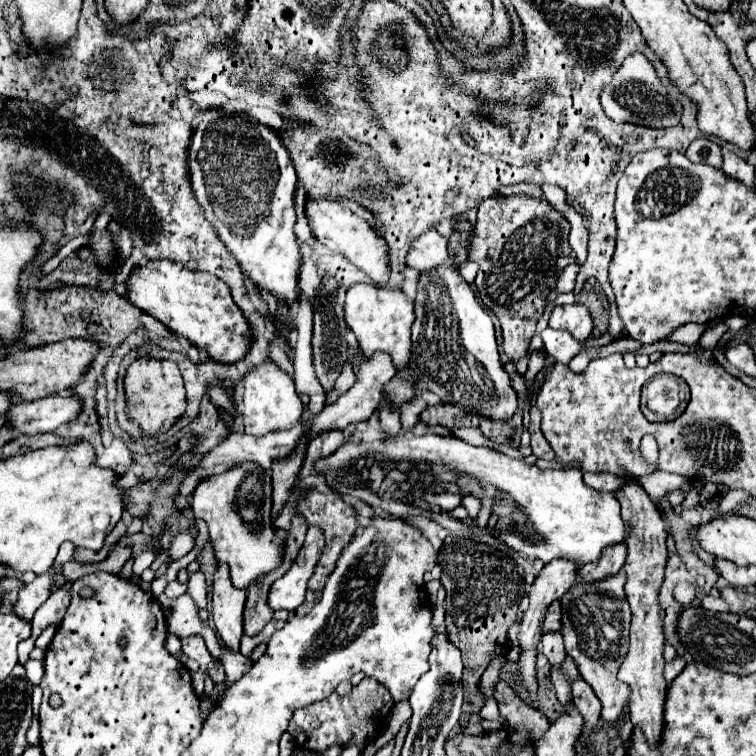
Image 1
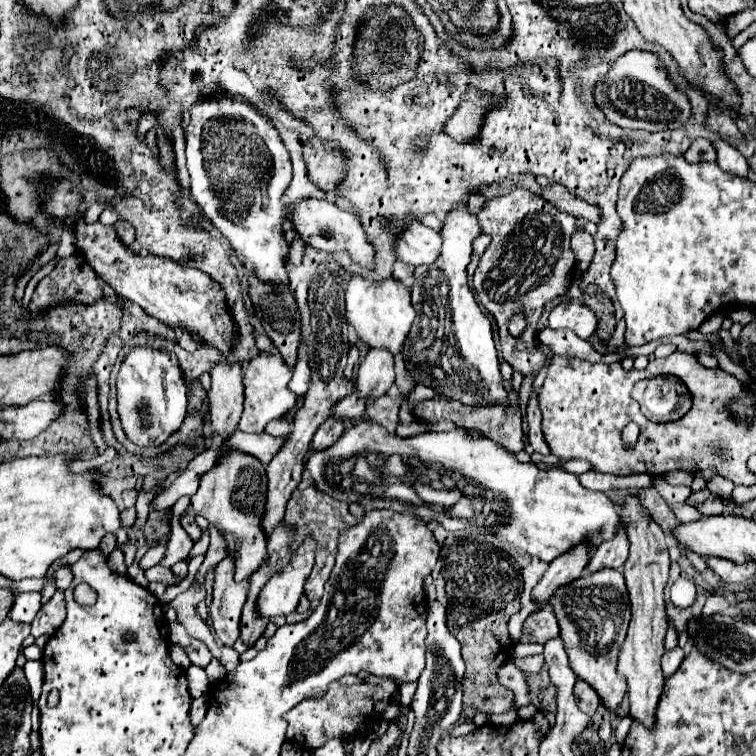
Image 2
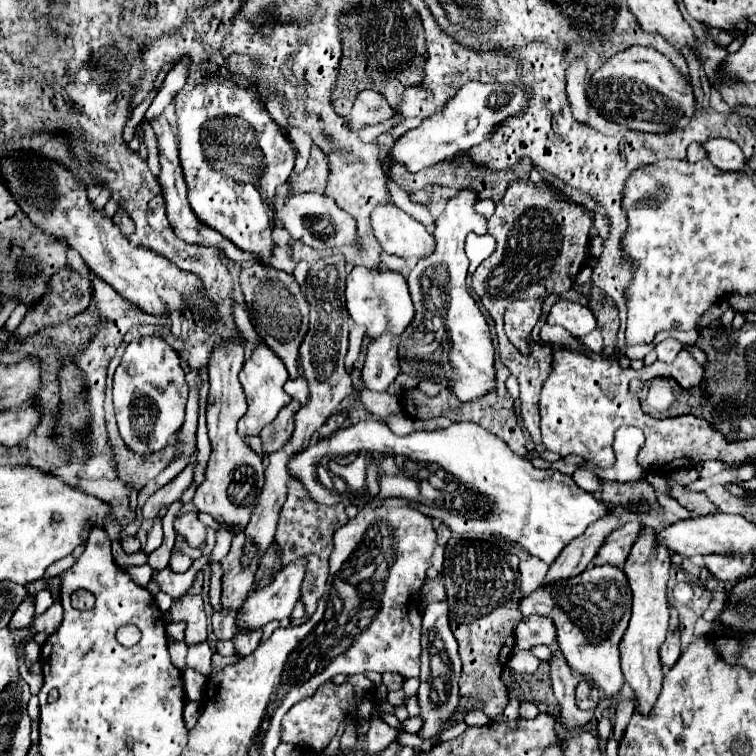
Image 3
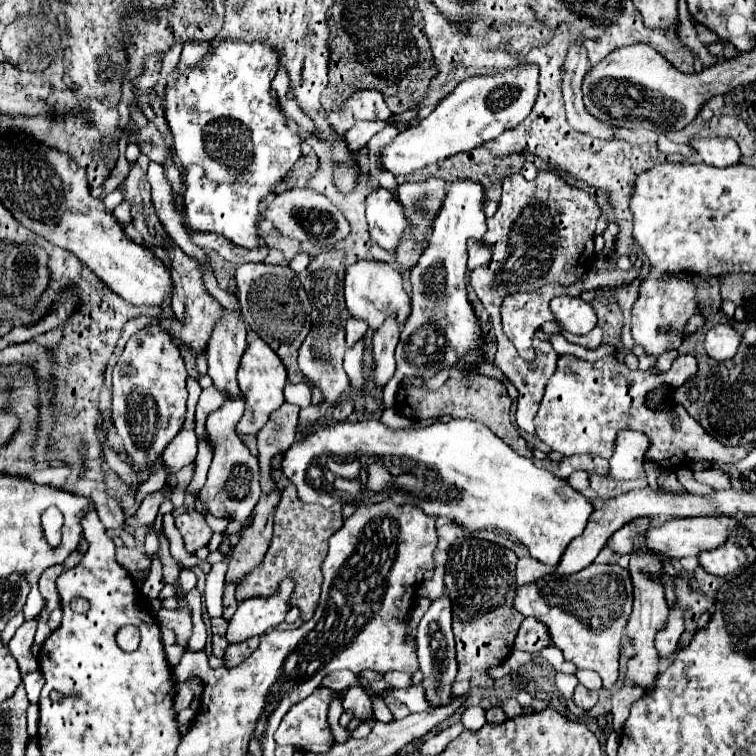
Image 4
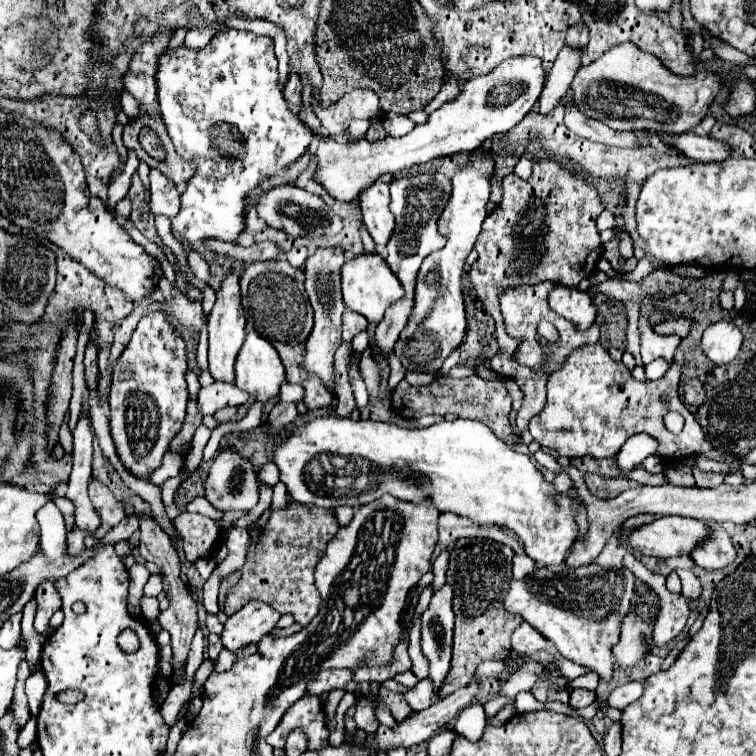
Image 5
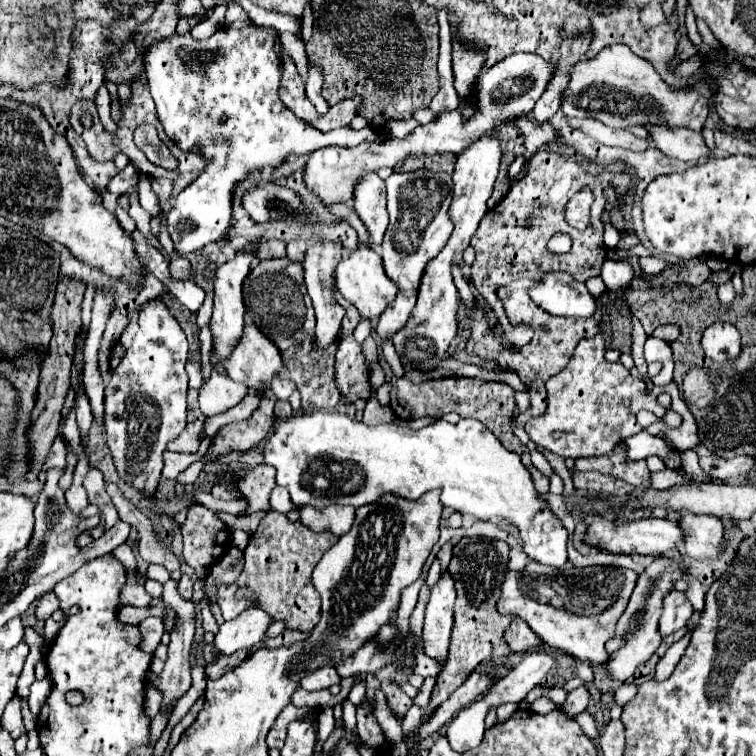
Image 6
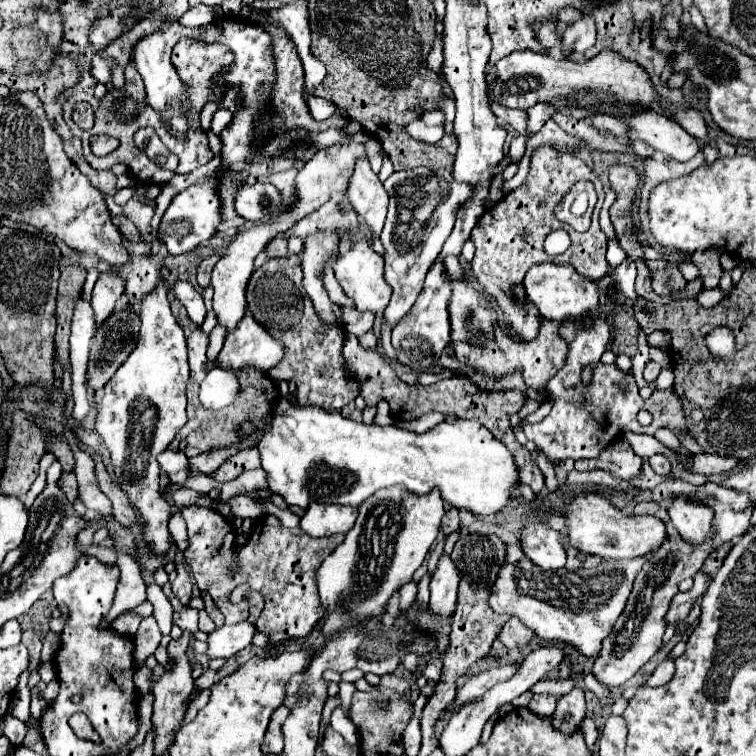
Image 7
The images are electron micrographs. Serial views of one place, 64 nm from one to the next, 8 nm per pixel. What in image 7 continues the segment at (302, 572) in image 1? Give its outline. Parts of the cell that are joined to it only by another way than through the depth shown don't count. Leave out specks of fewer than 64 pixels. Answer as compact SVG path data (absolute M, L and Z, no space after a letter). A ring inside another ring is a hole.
M248 618L238 624L224 624L208 636L208 656L226 660L236 652L244 650L246 646L252 646L256 634L258 628Z

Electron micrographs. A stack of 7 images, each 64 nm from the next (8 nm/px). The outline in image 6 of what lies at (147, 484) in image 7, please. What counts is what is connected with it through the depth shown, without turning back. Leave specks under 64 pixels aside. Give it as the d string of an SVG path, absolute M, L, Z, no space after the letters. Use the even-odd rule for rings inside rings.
M156 298L148 304L144 304L140 316L138 316L138 332L132 340L132 346L126 350L122 362L112 372L112 376L106 382L106 416L104 416L104 436L108 442L108 448L114 456L114 464L118 474L132 484L136 490L154 492L160 480L162 472L162 454L166 450L166 444L174 440L186 424L186 390L188 390L188 376L184 372L188 358L188 340L182 328L178 326L176 318L168 312L162 298Z

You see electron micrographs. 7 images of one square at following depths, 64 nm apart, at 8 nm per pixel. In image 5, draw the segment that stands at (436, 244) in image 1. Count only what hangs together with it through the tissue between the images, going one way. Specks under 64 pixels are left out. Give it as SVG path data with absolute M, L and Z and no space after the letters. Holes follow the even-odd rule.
M376 182L368 190L360 194L360 208L362 208L362 218L364 226L370 232L374 242L388 242L394 228L396 228L396 218L390 212L390 192L388 184Z

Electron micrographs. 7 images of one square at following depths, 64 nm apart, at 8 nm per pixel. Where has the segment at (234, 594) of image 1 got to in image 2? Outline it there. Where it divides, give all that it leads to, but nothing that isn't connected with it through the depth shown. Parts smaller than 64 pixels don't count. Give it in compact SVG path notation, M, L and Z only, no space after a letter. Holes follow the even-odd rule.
M228 556L214 568L214 600L210 606L210 618L216 638L234 646L240 636L242 606L248 596L248 580L234 582L234 560Z

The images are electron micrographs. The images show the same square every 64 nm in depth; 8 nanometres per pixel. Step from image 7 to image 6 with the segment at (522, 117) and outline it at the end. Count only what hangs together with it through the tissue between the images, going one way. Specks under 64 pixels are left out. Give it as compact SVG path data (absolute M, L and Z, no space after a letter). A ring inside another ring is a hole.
M524 116L520 120L516 120L516 126L520 128L520 132L526 138L526 152L524 158L530 160L530 156L546 142L560 142L560 138L556 136L556 132L552 130L550 124L538 124L536 120Z

